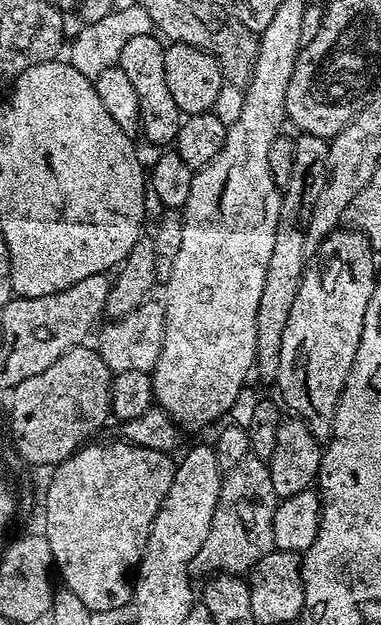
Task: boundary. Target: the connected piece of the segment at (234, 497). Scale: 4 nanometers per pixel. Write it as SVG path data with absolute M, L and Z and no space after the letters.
M252 456L239 460L221 480L215 516L211 516L211 532L203 540L203 548L195 552L192 569L204 576L219 574L248 575L263 556L275 549L273 545L273 517L279 499L271 488L269 467L262 459Z

